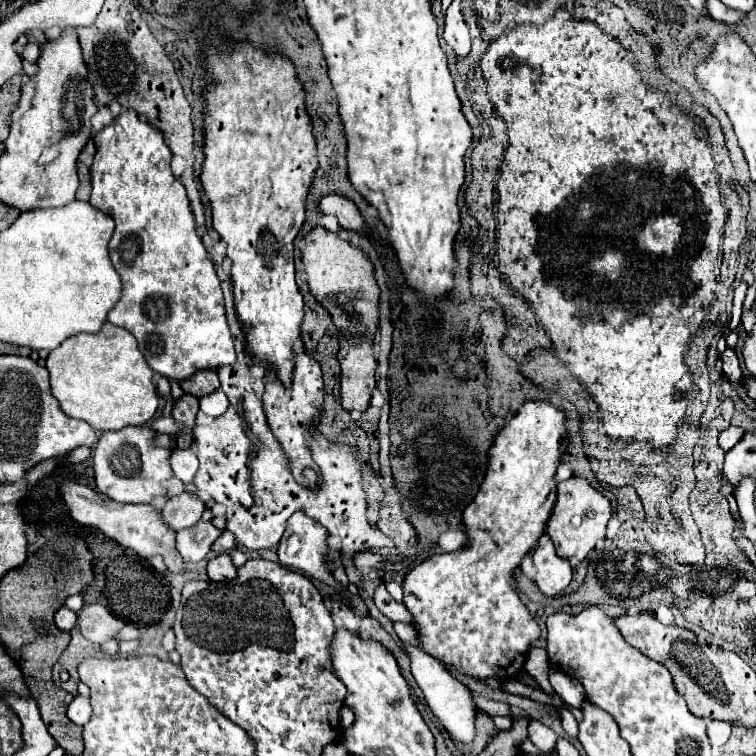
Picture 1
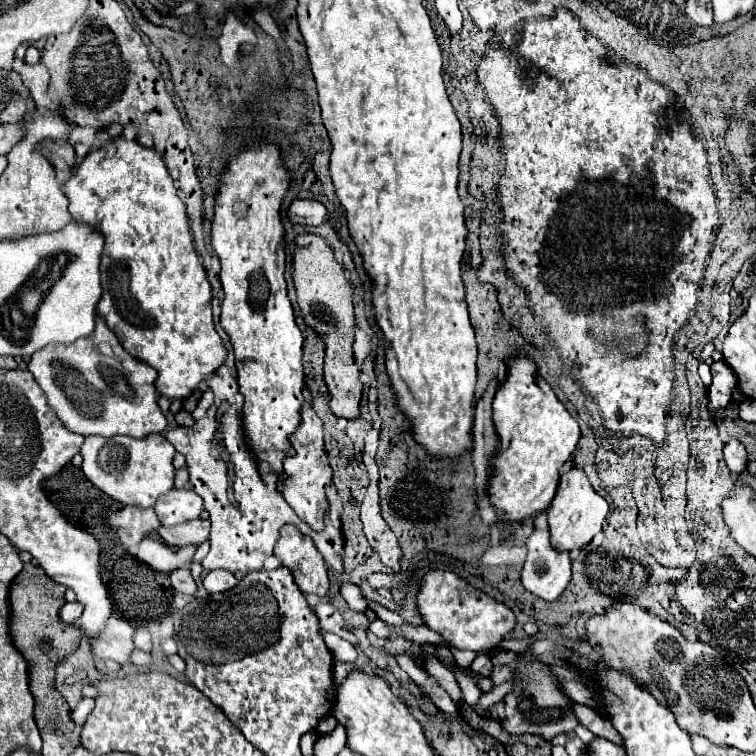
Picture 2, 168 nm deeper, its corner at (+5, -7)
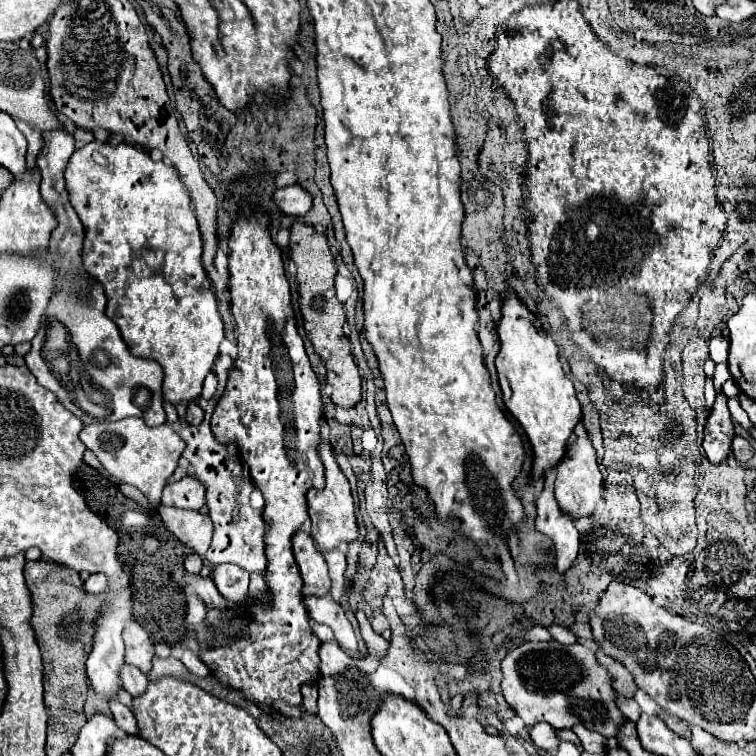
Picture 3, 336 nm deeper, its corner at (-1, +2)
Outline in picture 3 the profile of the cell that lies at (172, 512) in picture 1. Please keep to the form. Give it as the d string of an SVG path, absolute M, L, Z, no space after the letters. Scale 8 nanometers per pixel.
M184 477L176 483L164 487L162 505L178 507L178 509L200 509L206 503L206 487L194 479Z

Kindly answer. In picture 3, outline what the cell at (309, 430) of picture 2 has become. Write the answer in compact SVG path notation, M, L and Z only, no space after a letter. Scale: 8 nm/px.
M326 439L318 441L318 453L320 459L324 463L326 469L326 487L324 489L310 489L306 493L308 497L308 515L312 519L312 539L316 541L316 545L326 551L326 549L334 549L334 547L344 547L340 543L350 543L352 539L356 539L356 517L354 517L354 501L350 495L350 485L348 479L344 477L344 473L340 471L334 455L332 455L332 447Z

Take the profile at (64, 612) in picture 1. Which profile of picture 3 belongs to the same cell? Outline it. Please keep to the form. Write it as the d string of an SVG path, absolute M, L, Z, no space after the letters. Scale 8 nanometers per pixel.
M90 575L84 581L86 593L102 593L106 589L106 577L104 575Z

